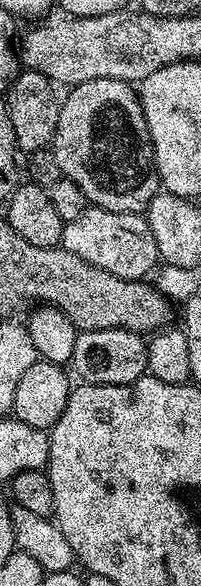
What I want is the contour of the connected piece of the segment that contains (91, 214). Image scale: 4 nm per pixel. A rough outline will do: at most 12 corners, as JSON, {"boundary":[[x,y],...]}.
{"boundary":[[92,204],[60,249],[127,280],[152,275],[155,236],[141,214]]}

